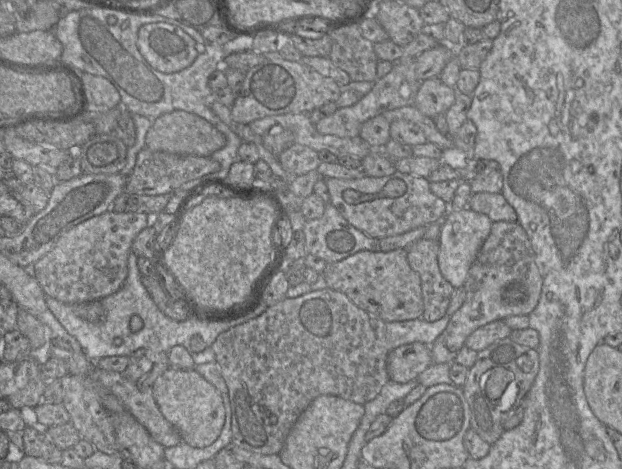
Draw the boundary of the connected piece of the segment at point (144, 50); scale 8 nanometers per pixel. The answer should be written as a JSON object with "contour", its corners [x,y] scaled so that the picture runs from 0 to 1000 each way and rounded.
{"contour":[[[249,47],[228,53],[222,66],[220,100],[232,126],[248,147],[280,156],[304,143],[328,109],[289,58]]]}

